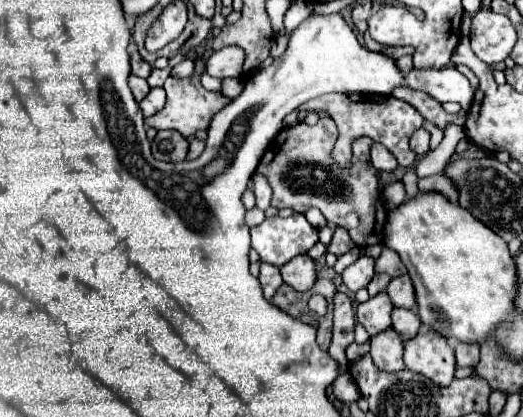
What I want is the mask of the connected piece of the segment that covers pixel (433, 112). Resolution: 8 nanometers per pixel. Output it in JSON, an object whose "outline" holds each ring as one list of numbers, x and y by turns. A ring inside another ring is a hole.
{"outline":[[397,86,397,88,391,92,391,96,393,96,393,98,401,98,401,100,405,100,407,104,415,106,425,120,437,124,439,128,445,128,445,124,449,124,449,122,455,122,455,124,459,124,459,126,465,124,465,112,463,112,463,110,457,112,457,114,447,114,439,102,435,102,429,94,425,94,425,92,421,92,421,90,411,90,411,88,407,88,407,86]]}

